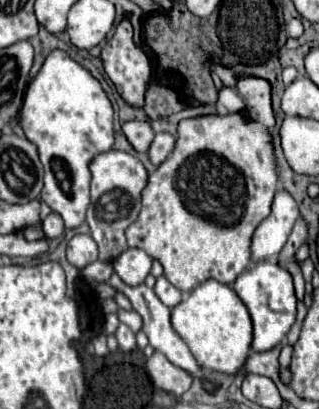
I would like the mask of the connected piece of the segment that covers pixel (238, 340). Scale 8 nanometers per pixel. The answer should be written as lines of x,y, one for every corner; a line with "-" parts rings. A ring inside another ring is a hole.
215,279
201,283
191,291
191,295
185,295
185,299
175,307
175,311
171,311
171,317
173,315
175,331
187,343
195,361
203,369
225,375
237,375
243,371
253,343
253,323
245,303
229,285

